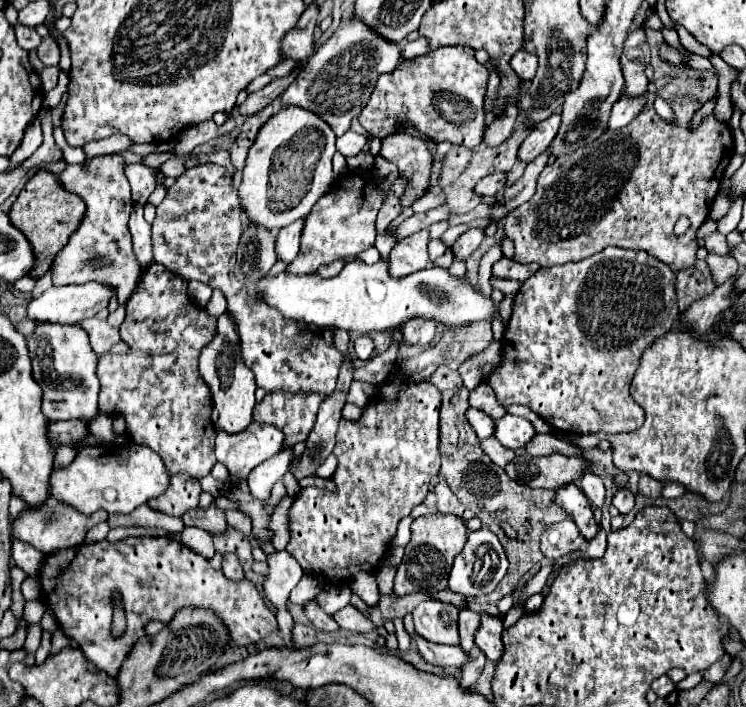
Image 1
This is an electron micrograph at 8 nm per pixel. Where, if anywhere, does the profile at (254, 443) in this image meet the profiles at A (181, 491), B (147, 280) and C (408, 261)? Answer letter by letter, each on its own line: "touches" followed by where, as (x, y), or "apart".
A: apart
B: touches (214, 446)
C: apart

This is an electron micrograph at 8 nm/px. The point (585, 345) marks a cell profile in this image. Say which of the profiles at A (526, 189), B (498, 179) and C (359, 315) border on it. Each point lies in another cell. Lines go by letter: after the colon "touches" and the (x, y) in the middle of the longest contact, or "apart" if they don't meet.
A: apart
B: apart
C: touches (512, 310)

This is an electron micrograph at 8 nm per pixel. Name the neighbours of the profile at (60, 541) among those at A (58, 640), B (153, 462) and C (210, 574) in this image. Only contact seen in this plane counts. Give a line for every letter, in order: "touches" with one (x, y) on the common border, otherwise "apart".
A: apart
B: touches (75, 508)
C: touches (64, 549)

